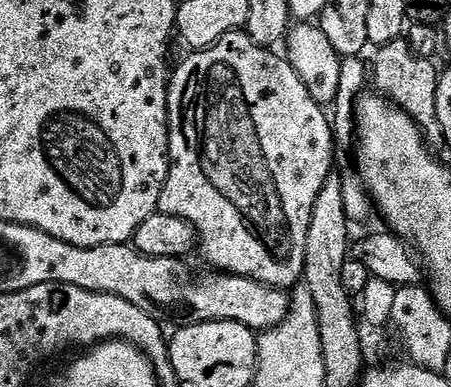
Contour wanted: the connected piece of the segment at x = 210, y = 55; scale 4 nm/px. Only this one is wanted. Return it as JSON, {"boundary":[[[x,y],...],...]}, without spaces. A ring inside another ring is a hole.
{"boundary":[[[245,30],[228,32],[214,46],[195,50],[179,65],[173,68],[168,79],[168,105],[170,106],[170,172],[166,184],[158,198],[158,211],[164,215],[180,217],[194,226],[197,246],[202,247],[202,255],[211,263],[211,268],[227,275],[243,275],[252,281],[260,281],[269,287],[290,289],[294,282],[303,278],[304,257],[308,245],[308,221],[312,221],[312,205],[316,205],[316,197],[324,181],[334,170],[336,148],[331,120],[324,112],[323,104],[317,103],[308,93],[308,85],[300,81],[296,69],[289,58],[278,56],[274,49],[256,45]]]}

